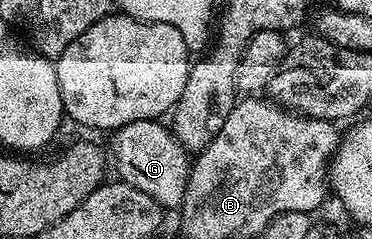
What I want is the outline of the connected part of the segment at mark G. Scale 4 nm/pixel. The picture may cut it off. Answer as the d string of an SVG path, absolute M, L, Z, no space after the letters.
M155 119L131 121L131 125L123 125L112 132L113 155L111 151L111 167L117 170L116 178L122 183L139 189L139 193L147 193L163 209L180 208L187 193L187 181L191 168L190 152L173 136L164 122Z

